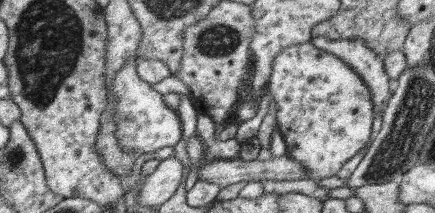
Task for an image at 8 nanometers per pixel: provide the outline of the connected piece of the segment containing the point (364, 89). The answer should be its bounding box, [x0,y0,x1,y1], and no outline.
[268,40,374,181]

